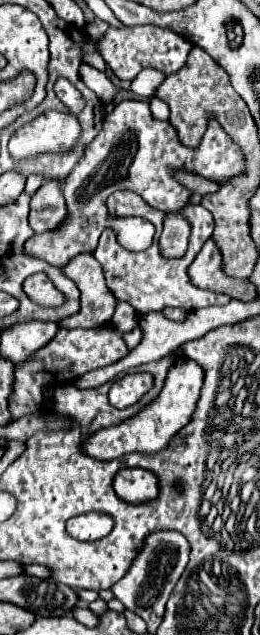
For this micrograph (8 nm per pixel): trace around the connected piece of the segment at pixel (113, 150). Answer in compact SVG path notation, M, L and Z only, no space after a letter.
M122 101L114 107L112 113L106 115L104 127L98 137L90 143L84 157L76 165L76 171L68 175L64 181L62 193L68 203L68 221L52 233L34 235L24 245L24 253L30 257L44 259L54 267L62 267L70 257L78 253L92 253L96 249L100 233L110 225L118 223L122 217L110 217L106 209L106 199L120 189L128 189L138 193L150 207L166 211L162 245L160 251L164 257L180 257L186 251L190 225L178 215L182 207L188 205L190 193L172 177L174 169L194 171L210 181L222 183L244 171L244 155L230 141L230 137L222 131L216 121L208 123L208 129L202 137L198 149L184 147L178 139L176 129L168 121L156 121L150 115L148 101Z

